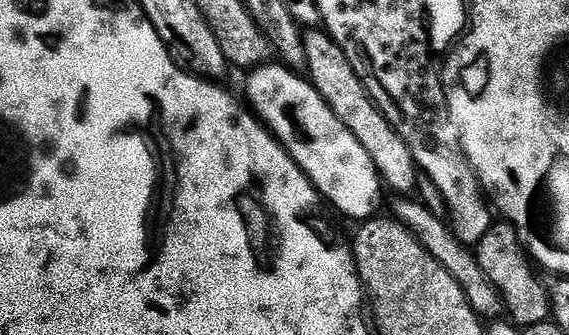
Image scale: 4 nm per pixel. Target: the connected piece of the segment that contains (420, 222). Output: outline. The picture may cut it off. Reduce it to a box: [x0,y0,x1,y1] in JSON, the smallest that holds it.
[393,198,504,319]

